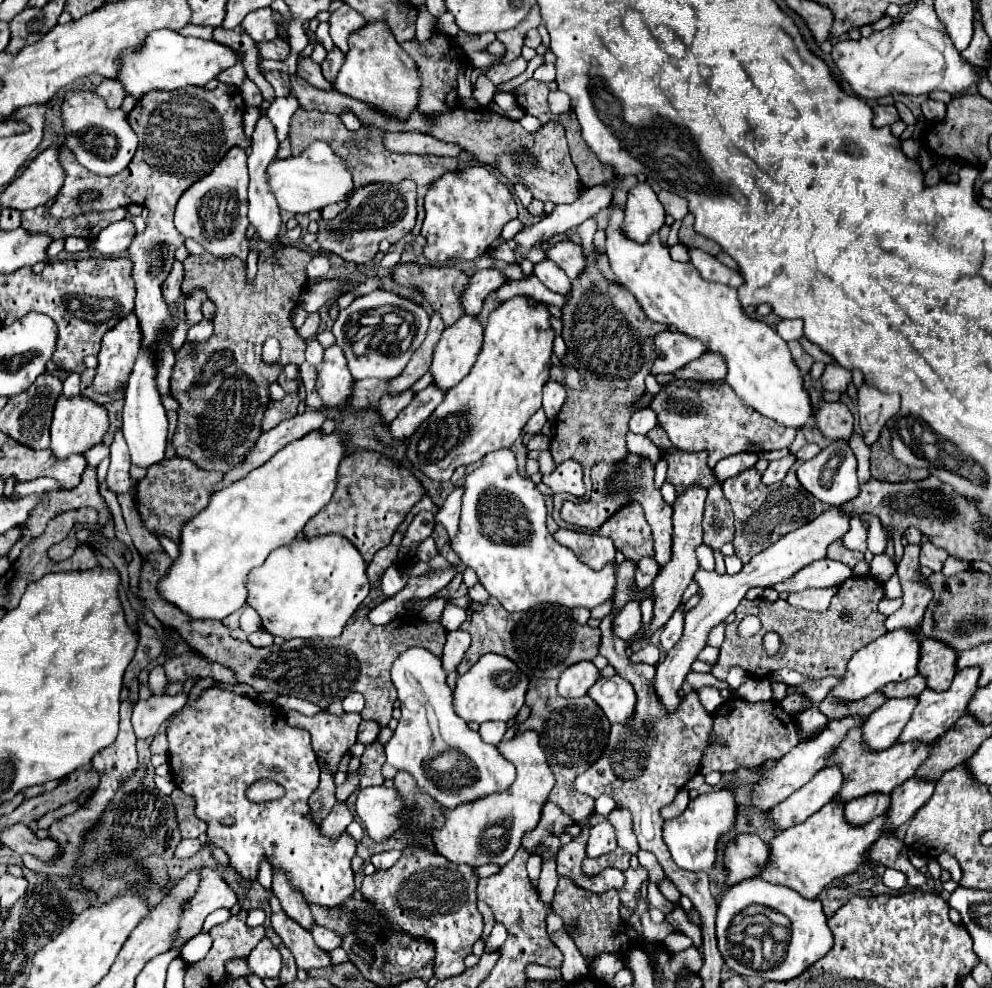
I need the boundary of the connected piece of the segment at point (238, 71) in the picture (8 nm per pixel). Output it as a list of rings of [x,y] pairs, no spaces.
[[[241,63],[226,69],[217,76],[220,82],[236,87],[239,87],[246,78],[247,76]]]

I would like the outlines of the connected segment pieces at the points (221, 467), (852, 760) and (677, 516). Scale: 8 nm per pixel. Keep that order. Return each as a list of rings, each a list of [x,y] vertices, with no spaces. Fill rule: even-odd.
[[[285,246],[281,250],[263,248],[259,254],[259,270],[253,284],[247,284],[245,264],[239,258],[217,260],[211,258],[207,252],[199,256],[187,256],[183,260],[185,278],[183,278],[183,296],[188,297],[193,290],[203,290],[209,300],[217,304],[217,314],[213,318],[215,334],[207,342],[189,344],[177,352],[177,362],[171,374],[171,396],[179,402],[179,422],[173,436],[173,446],[179,458],[189,458],[203,470],[217,470],[227,472],[237,462],[245,458],[245,454],[253,448],[257,438],[261,436],[261,420],[267,408],[269,398],[269,384],[277,380],[283,364],[277,362],[273,366],[261,362],[261,348],[263,340],[277,338],[279,342],[305,342],[299,332],[291,326],[291,310],[299,302],[299,294],[305,288],[305,266],[311,260],[311,254],[293,246]],[[189,350],[197,350],[197,356],[191,358]]]
[[[861,728],[849,730],[849,734],[843,738],[837,750],[833,750],[833,756],[829,756],[825,762],[825,766],[833,766],[833,764],[841,766],[841,772],[845,774],[845,786],[839,790],[835,800],[841,804],[847,804],[853,798],[861,798],[873,792],[889,794],[893,788],[913,778],[915,770],[921,766],[921,762],[925,762],[929,750],[931,750],[931,744],[909,742],[909,744],[893,744],[883,752],[865,752],[861,744]]]
[[[689,486],[689,490],[685,490],[685,494],[679,494],[673,502],[673,558],[661,568],[659,576],[653,582],[651,590],[655,594],[655,618],[649,626],[649,630],[645,632],[643,640],[649,638],[661,626],[665,626],[665,622],[673,616],[673,610],[681,604],[681,596],[683,596],[685,588],[691,584],[693,574],[699,568],[699,562],[695,558],[695,548],[699,544],[703,544],[701,516],[703,516],[705,498],[707,498],[707,490],[703,486]]]

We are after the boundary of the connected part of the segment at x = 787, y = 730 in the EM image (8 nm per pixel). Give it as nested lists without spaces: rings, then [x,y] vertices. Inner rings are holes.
[[[729,698],[725,704],[717,708],[713,718],[715,718],[715,734],[725,738],[727,746],[711,746],[705,752],[699,770],[699,774],[703,776],[709,772],[721,772],[721,774],[733,772],[737,768],[759,770],[767,760],[781,758],[783,754],[787,754],[787,750],[809,738],[799,730],[795,718],[783,710],[781,702],[775,700],[751,704],[741,698]]]

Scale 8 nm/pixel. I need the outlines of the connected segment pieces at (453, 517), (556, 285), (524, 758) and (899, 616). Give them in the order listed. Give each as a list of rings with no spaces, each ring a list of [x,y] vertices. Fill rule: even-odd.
[[[457,486],[445,500],[445,504],[439,508],[437,512],[437,520],[445,526],[445,530],[449,532],[449,536],[453,538],[457,534],[457,524],[459,524],[459,512],[461,512],[461,496],[463,496],[465,488]]]
[[[543,260],[539,264],[533,266],[533,274],[553,292],[557,294],[569,294],[571,290],[571,280],[563,274],[563,270],[559,270],[557,266],[553,266],[553,262],[549,260]]]
[[[525,730],[515,734],[511,740],[503,740],[497,748],[501,750],[503,756],[507,756],[507,760],[513,760],[517,768],[517,778],[509,786],[509,790],[503,794],[489,794],[485,798],[477,798],[477,802],[465,802],[463,806],[457,806],[453,810],[441,808],[445,816],[445,824],[439,830],[431,828],[431,842],[435,852],[445,856],[449,862],[471,864],[471,866],[483,866],[493,862],[503,866],[519,850],[525,830],[533,830],[533,826],[537,826],[541,818],[541,808],[547,802],[547,796],[555,784],[555,778],[553,778],[553,772],[549,770],[545,752],[541,750],[539,734],[535,730]],[[495,824],[503,824],[507,828],[507,834],[505,834],[507,848],[495,854],[493,858],[489,854],[483,854],[481,838],[483,838],[483,832]]]
[[[907,544],[903,560],[897,566],[897,574],[899,574],[901,586],[903,586],[903,606],[887,618],[887,622],[885,622],[887,630],[905,628],[905,630],[917,630],[917,634],[921,632],[923,612],[925,612],[929,600],[933,598],[933,590],[929,590],[927,586],[921,584],[923,578],[917,572],[919,548],[921,548],[919,544]]]

